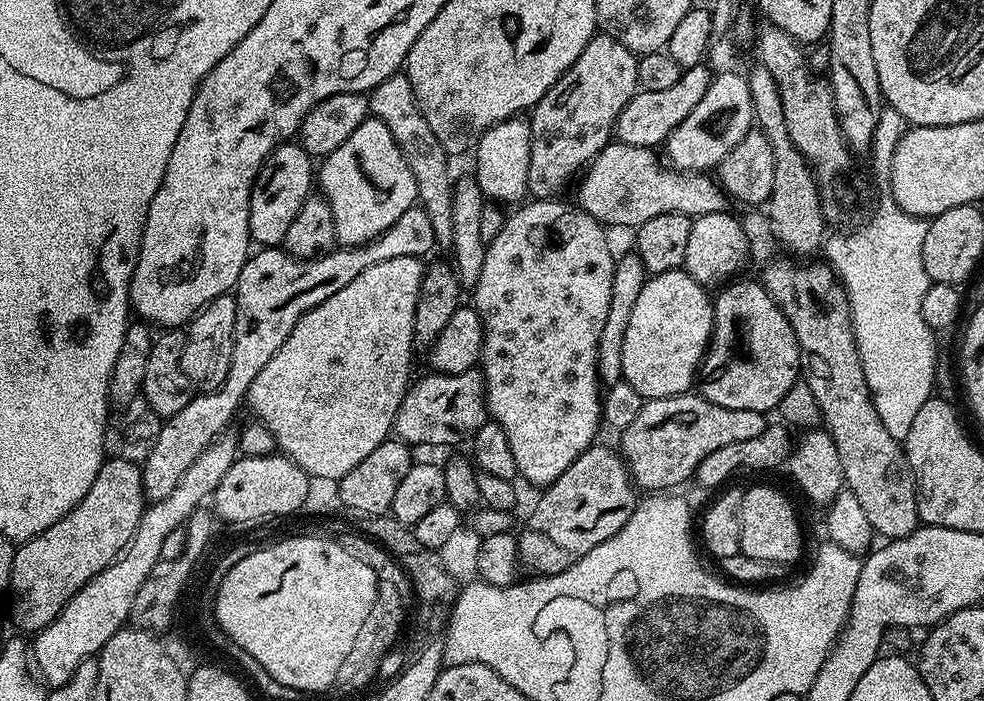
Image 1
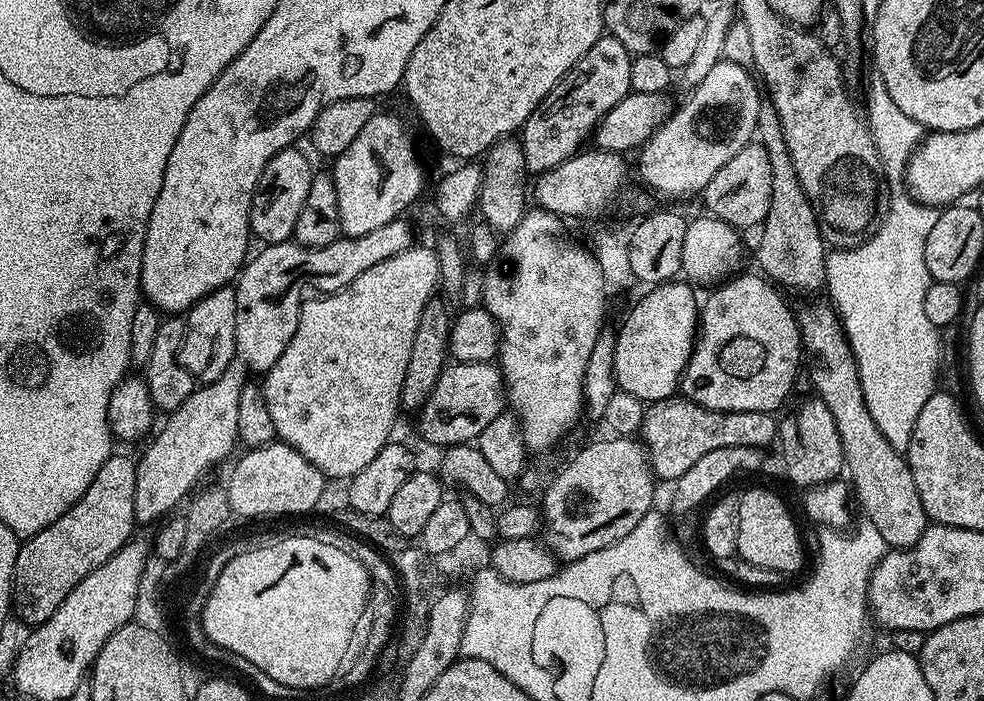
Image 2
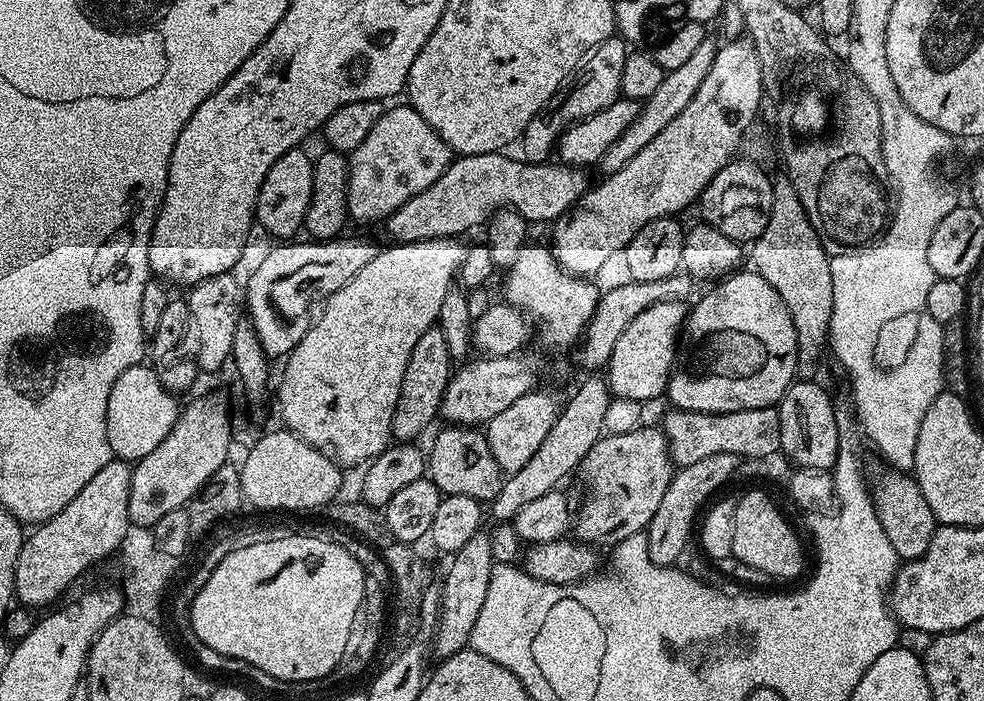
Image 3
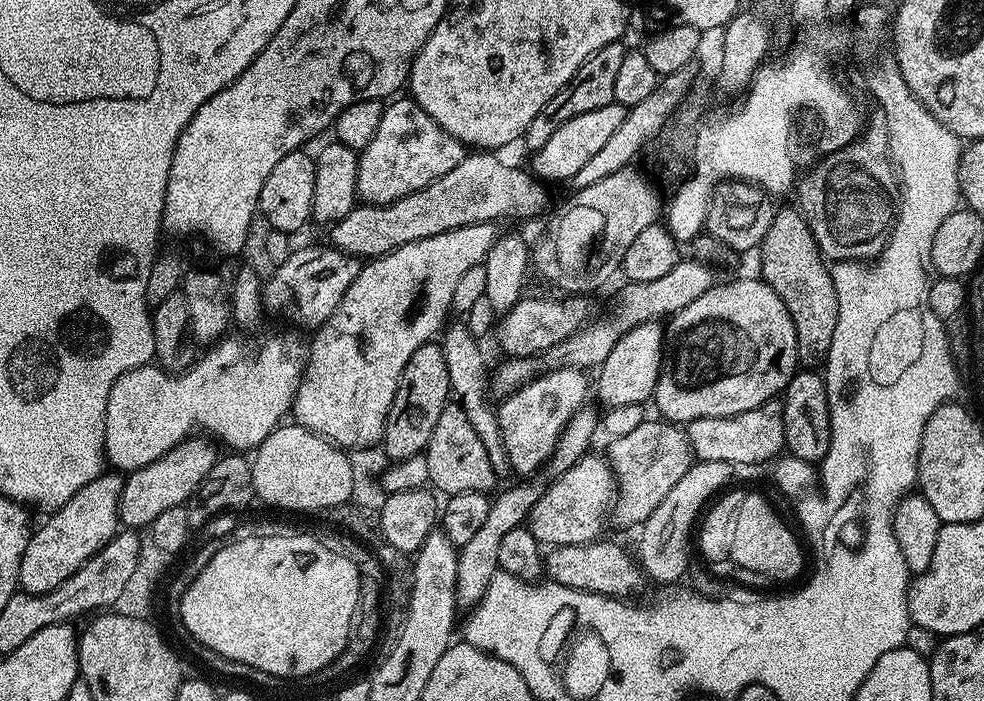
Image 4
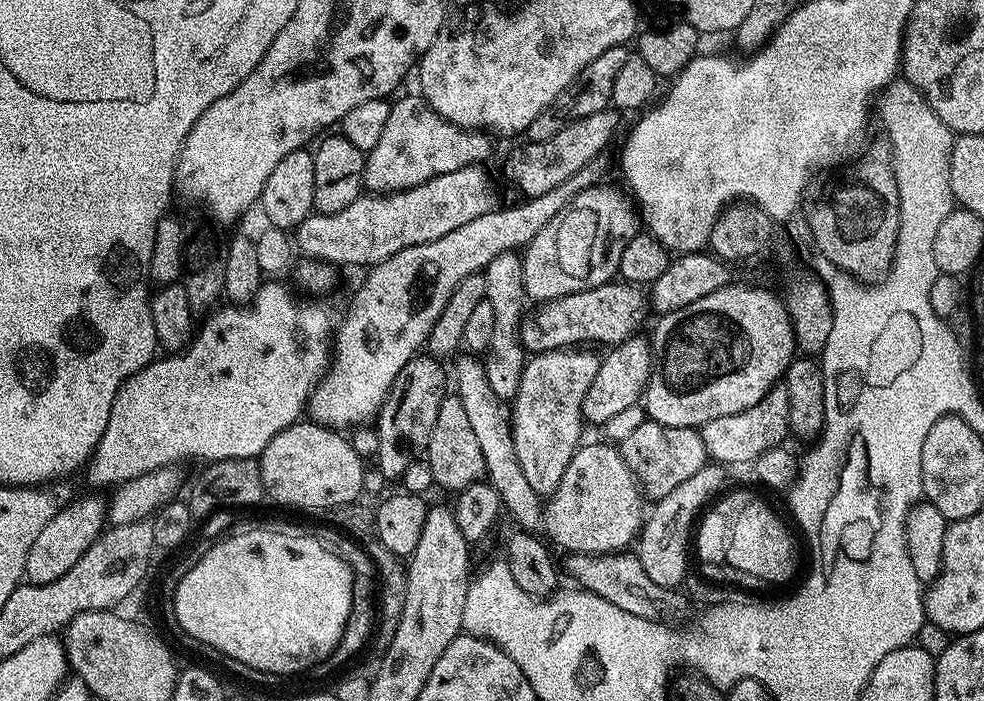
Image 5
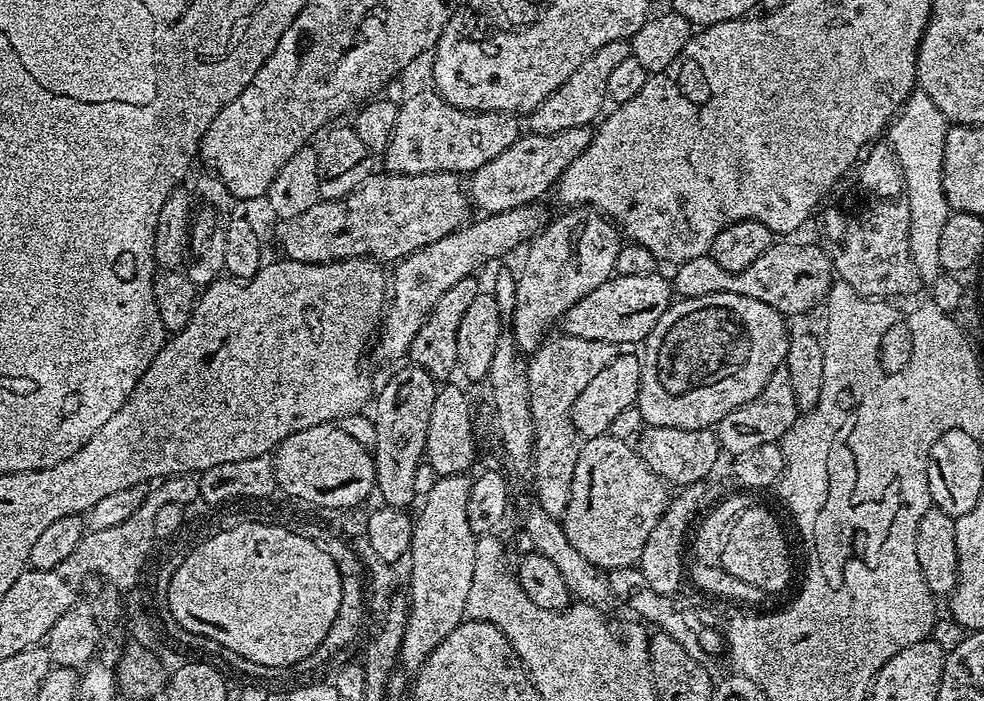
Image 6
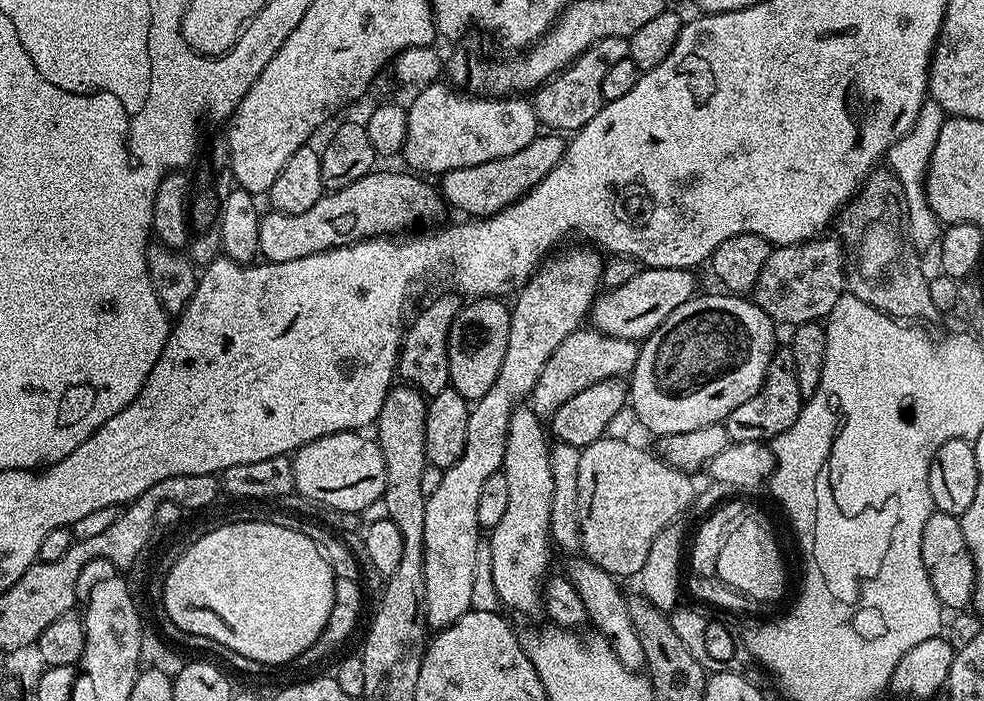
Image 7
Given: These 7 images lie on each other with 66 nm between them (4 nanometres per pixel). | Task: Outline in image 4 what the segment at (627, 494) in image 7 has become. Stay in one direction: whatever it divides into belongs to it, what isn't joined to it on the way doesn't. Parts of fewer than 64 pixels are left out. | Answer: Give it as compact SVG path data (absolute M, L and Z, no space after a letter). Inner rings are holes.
M585 454L581 460L574 462L570 470L559 473L556 481L537 495L528 513L526 526L540 545L591 544L605 535L604 523L616 504L618 477L603 455L592 455Z

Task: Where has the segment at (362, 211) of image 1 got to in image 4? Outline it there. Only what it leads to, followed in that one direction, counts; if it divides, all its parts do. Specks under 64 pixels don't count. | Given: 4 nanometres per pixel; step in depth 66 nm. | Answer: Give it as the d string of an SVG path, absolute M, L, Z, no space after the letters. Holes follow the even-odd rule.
M393 99L385 107L374 138L359 149L356 194L365 204L389 204L398 198L406 198L406 194L430 186L430 182L442 178L442 174L450 174L450 170L465 158L463 142L438 126L416 100L400 99Z

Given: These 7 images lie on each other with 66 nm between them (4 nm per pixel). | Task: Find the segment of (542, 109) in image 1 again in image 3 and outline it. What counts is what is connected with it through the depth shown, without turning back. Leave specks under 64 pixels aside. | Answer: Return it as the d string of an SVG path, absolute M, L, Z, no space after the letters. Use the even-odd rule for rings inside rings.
M612 35L604 40L593 51L581 60L571 76L564 81L563 86L548 100L544 111L540 112L528 123L522 137L524 144L523 159L529 164L542 164L548 156L557 151L560 135L577 120L584 120L588 116L598 114L598 110L606 110L616 100L621 99L622 66L626 62L628 52L626 44L619 35Z

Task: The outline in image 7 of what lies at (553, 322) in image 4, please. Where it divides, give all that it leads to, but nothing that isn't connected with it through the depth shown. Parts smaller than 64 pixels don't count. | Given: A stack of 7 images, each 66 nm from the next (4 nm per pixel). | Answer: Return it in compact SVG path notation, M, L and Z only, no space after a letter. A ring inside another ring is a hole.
M641 267L624 285L608 288L597 295L592 301L591 327L614 338L637 342L647 340L654 330L658 330L658 326L662 326L662 322L666 322L666 318L670 318L674 310L678 310L678 306L682 306L682 302L697 295L696 274L686 268Z

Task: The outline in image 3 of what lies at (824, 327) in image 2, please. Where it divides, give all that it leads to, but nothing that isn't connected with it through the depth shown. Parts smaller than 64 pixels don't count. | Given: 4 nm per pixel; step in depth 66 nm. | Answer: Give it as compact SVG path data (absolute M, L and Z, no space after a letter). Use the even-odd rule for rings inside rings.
M887 470L871 485L872 504L878 514L878 522L882 522L882 530L886 530L886 538L890 538L890 546L894 546L894 554L901 561L917 560L926 554L926 546L930 546L932 536L936 533L938 521L934 510L930 510L930 502L922 498L922 490L911 475L900 470Z

